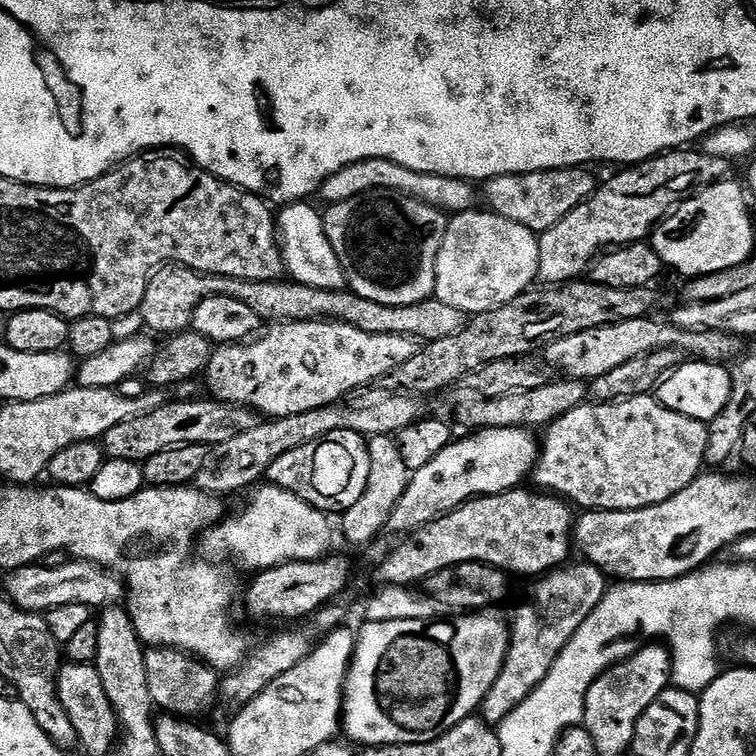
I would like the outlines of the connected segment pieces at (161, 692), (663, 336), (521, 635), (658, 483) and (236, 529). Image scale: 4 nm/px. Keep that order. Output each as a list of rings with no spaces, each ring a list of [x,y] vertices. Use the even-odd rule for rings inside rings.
[[[175,646],[149,647],[145,651],[144,657],[146,658],[146,686],[150,686],[150,698],[157,709],[181,718],[200,718],[196,716],[210,711],[212,703],[214,705],[217,703],[221,677],[216,669],[205,664],[203,660],[198,660],[196,657],[188,655],[187,652],[180,652]]]
[[[652,316],[630,318],[630,322],[614,322],[610,326],[582,330],[582,334],[570,334],[547,345],[543,349],[542,359],[561,377],[591,382],[594,378],[602,378],[602,374],[610,374],[610,370],[614,370],[617,366],[630,362],[630,358],[638,358],[642,354],[650,354],[663,348],[677,348],[685,357],[705,360],[707,364],[727,365],[741,355],[742,340],[739,336],[714,330],[691,332],[674,326],[667,319],[656,319]]]
[[[587,562],[579,563],[569,563],[567,566],[561,566],[556,571],[539,577],[533,583],[536,585],[533,586],[528,601],[517,610],[516,617],[511,617],[512,637],[508,643],[508,653],[504,659],[502,674],[498,674],[498,682],[494,682],[494,686],[490,686],[486,698],[479,707],[482,718],[488,725],[500,725],[518,706],[522,706],[524,699],[538,687],[542,678],[546,678],[546,674],[550,674],[550,666],[554,666],[554,662],[558,658],[558,654],[562,654],[566,642],[570,642],[570,638],[574,638],[578,626],[582,626],[582,622],[586,622],[586,618],[590,618],[594,606],[598,606],[598,602],[602,602],[602,598],[608,593],[609,577],[605,576],[598,566]]]
[[[649,394],[629,400],[614,400],[611,404],[579,404],[570,410],[570,414],[549,424],[543,436],[540,456],[530,477],[539,491],[561,497],[580,510],[629,512],[674,498],[674,494],[686,490],[686,486],[701,475],[705,467],[708,426],[703,420],[686,418],[686,414],[678,414],[662,406],[655,395]]]
[[[267,482],[261,483],[251,493],[248,505],[241,512],[225,515],[219,524],[213,524],[207,532],[203,533],[204,552],[209,561],[224,562],[220,560],[232,559],[242,568],[249,568],[249,573],[265,572],[279,564],[289,564],[291,560],[322,560],[329,555],[332,544],[332,528],[328,525],[329,517],[318,511],[314,506],[302,502],[294,494],[276,487]]]

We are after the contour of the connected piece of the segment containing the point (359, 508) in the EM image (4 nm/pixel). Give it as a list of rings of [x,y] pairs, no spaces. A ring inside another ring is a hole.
[[[374,436],[368,440],[370,454],[370,478],[366,478],[366,490],[362,490],[362,498],[354,502],[354,506],[339,517],[340,528],[344,536],[352,544],[367,546],[377,539],[388,527],[390,514],[394,514],[394,506],[398,506],[398,498],[406,494],[406,486],[412,481],[412,472],[402,458],[399,443],[391,436]]]

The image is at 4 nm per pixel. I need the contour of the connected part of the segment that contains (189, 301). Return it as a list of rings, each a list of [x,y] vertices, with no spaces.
[[[165,266],[157,268],[148,280],[139,312],[144,319],[145,329],[149,333],[161,332],[161,337],[164,338],[177,332],[189,331],[194,310],[211,296],[238,298],[246,302],[246,306],[250,306],[250,310],[254,310],[258,318],[269,316],[269,321],[272,322],[336,320],[365,330],[366,333],[402,334],[420,342],[450,338],[450,334],[458,334],[458,330],[462,330],[466,323],[466,314],[462,310],[454,310],[454,306],[446,306],[446,302],[435,298],[414,306],[390,307],[370,302],[369,299],[354,295],[350,290],[324,291],[295,282],[284,283],[280,280],[250,282],[225,276],[206,276],[193,268]]]

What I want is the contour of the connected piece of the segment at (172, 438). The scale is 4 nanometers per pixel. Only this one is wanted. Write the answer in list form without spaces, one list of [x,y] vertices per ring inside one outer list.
[[[182,398],[178,404],[166,402],[163,407],[142,418],[134,418],[130,422],[121,422],[106,430],[102,437],[105,457],[110,460],[134,460],[143,462],[154,458],[154,454],[162,454],[162,450],[170,450],[178,446],[198,446],[206,444],[215,446],[222,442],[230,442],[230,438],[238,438],[238,434],[246,434],[246,430],[254,430],[258,423],[257,413],[250,408],[240,408],[236,404],[222,404],[211,398]]]

